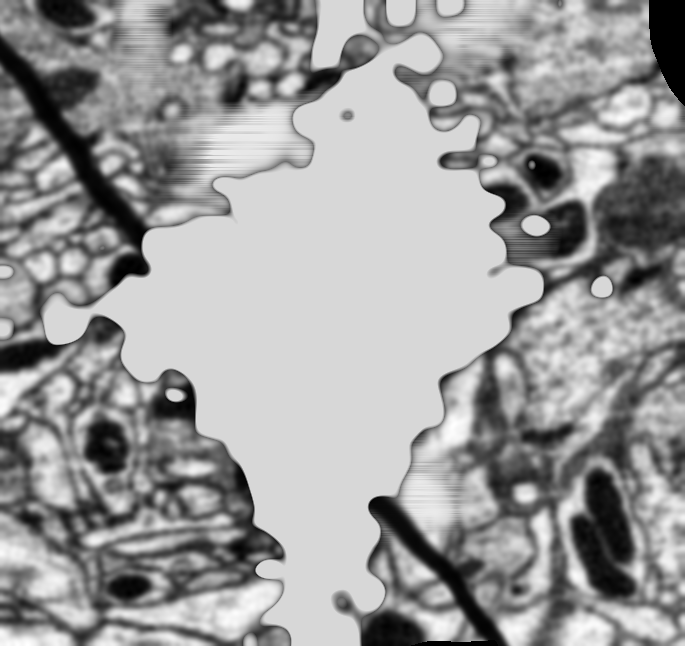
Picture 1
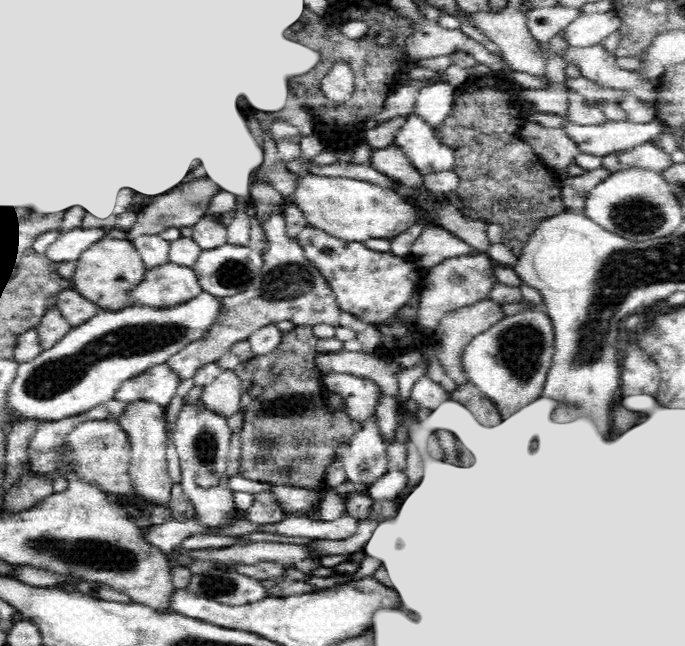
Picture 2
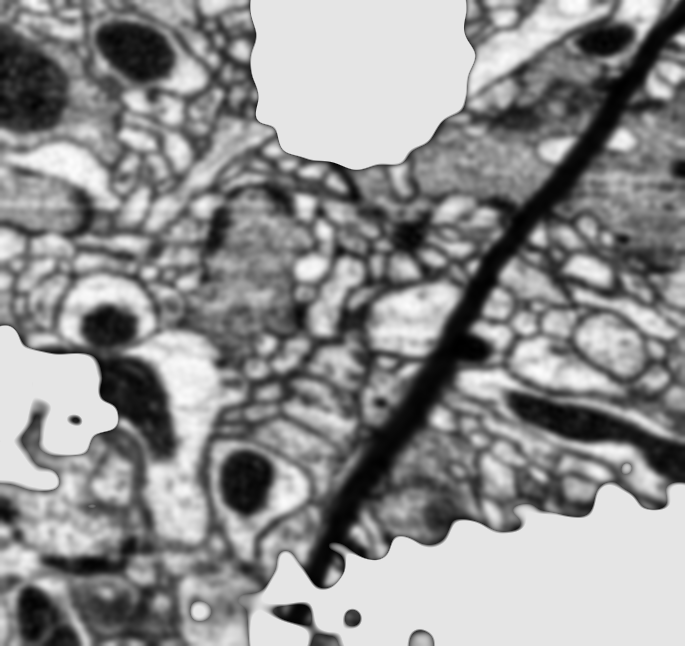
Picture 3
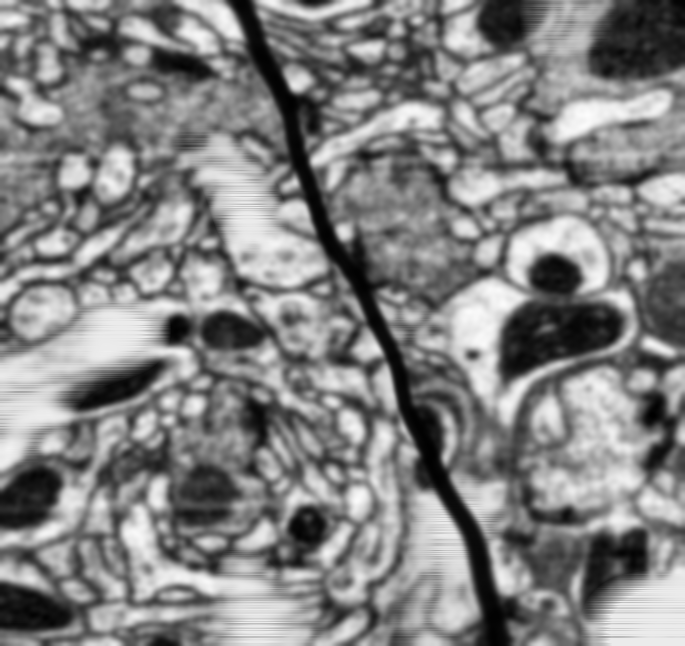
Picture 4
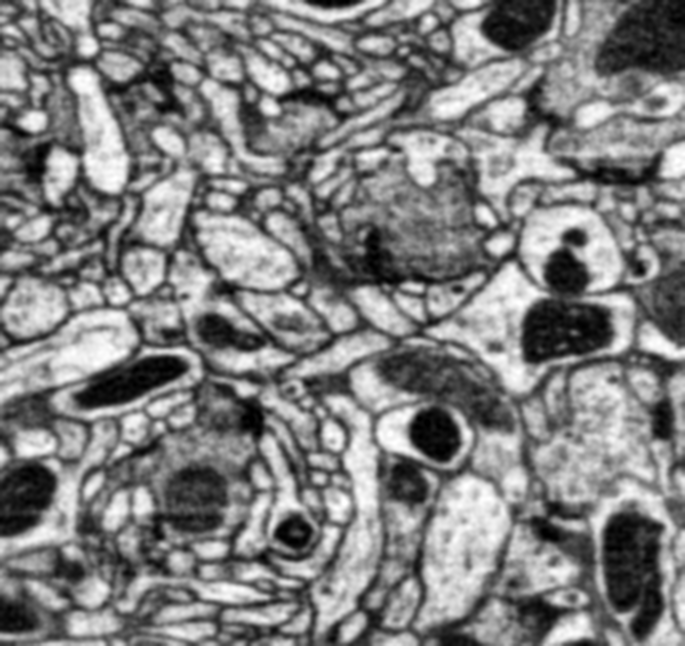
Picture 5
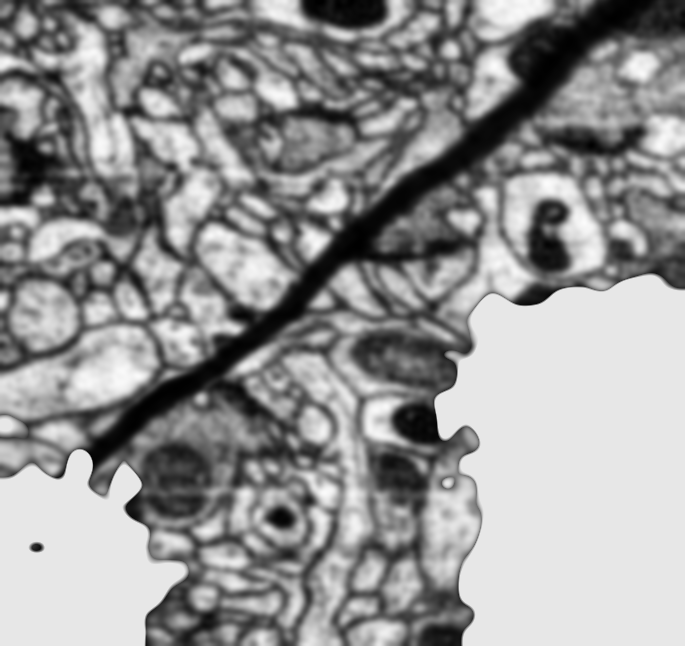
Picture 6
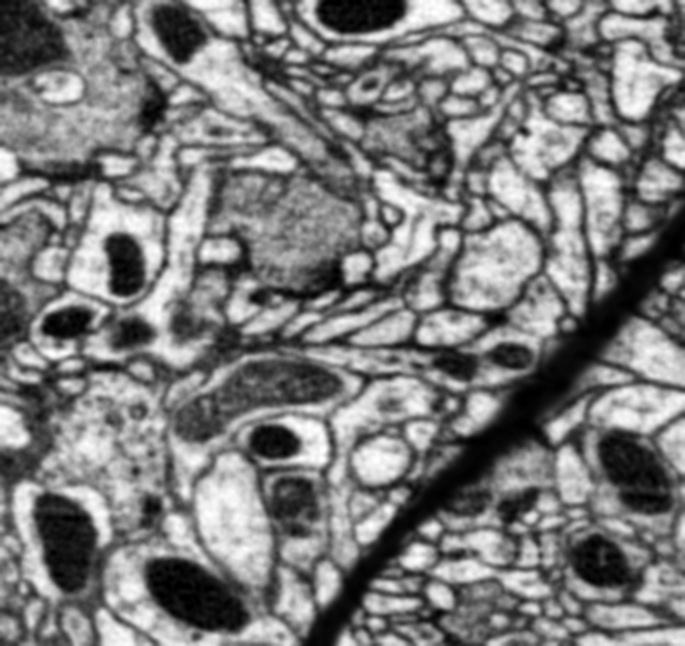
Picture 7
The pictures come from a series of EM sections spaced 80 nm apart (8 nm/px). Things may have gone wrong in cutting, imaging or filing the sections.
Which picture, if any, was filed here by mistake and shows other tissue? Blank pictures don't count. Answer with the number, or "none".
none

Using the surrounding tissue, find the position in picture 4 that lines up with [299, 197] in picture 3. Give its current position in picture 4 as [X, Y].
[351, 154]

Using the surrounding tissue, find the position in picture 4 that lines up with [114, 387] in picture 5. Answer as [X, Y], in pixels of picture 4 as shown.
[122, 384]

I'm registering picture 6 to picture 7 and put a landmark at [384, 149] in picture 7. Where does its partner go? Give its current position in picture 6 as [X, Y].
[332, 156]

